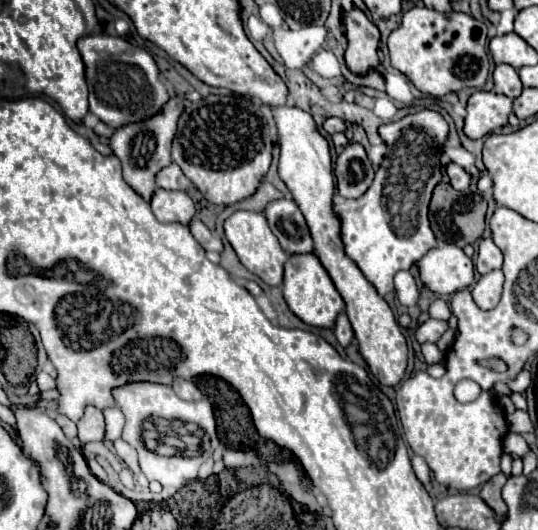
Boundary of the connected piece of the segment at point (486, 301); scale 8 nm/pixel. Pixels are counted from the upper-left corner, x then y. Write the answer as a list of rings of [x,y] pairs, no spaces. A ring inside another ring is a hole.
[[[492,270],[490,274],[480,276],[480,280],[472,288],[472,298],[476,306],[482,310],[494,308],[502,296],[502,282],[504,282],[502,270]]]

